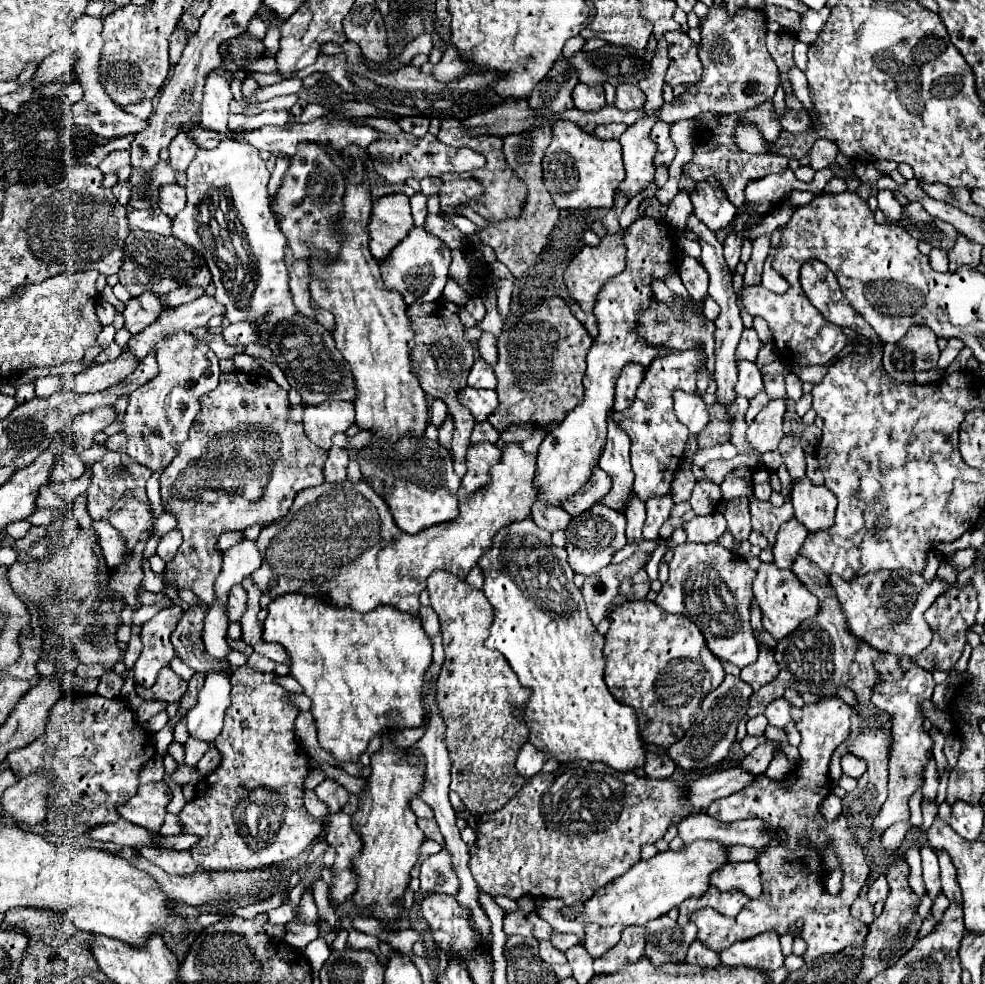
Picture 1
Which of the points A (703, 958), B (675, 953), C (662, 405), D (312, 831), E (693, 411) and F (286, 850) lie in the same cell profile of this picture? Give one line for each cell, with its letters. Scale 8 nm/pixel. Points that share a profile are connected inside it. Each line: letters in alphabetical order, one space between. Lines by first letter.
A
B
C
D F
E

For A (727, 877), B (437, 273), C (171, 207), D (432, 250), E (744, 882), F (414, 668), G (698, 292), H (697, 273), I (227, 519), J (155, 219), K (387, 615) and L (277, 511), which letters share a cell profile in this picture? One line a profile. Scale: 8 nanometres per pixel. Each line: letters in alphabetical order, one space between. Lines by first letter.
A E
B D
C
F K
G H
I L
J

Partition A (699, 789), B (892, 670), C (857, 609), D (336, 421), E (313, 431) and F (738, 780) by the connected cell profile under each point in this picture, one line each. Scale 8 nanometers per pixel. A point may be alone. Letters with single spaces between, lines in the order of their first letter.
A F
B
C
D E

